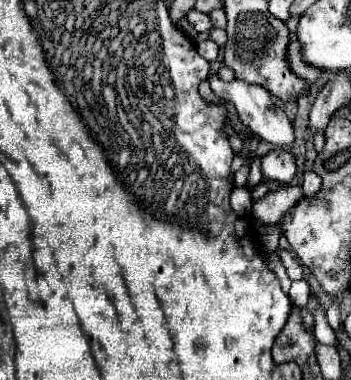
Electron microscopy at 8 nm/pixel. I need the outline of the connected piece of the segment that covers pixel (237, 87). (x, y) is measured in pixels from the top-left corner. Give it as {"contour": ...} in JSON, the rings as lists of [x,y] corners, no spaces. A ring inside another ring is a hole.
{"contour":[[[211,76],[209,82],[211,82],[211,90],[215,92],[215,96],[225,98],[225,100],[229,100],[229,102],[235,104],[239,120],[253,134],[257,134],[259,138],[263,138],[265,142],[269,142],[269,144],[273,144],[277,148],[287,148],[287,146],[295,144],[295,132],[293,132],[291,120],[287,118],[287,114],[283,112],[283,108],[271,98],[271,94],[267,90],[263,90],[263,86],[255,86],[255,84],[247,84],[247,82],[239,82],[239,80],[221,82],[217,76]]]}

